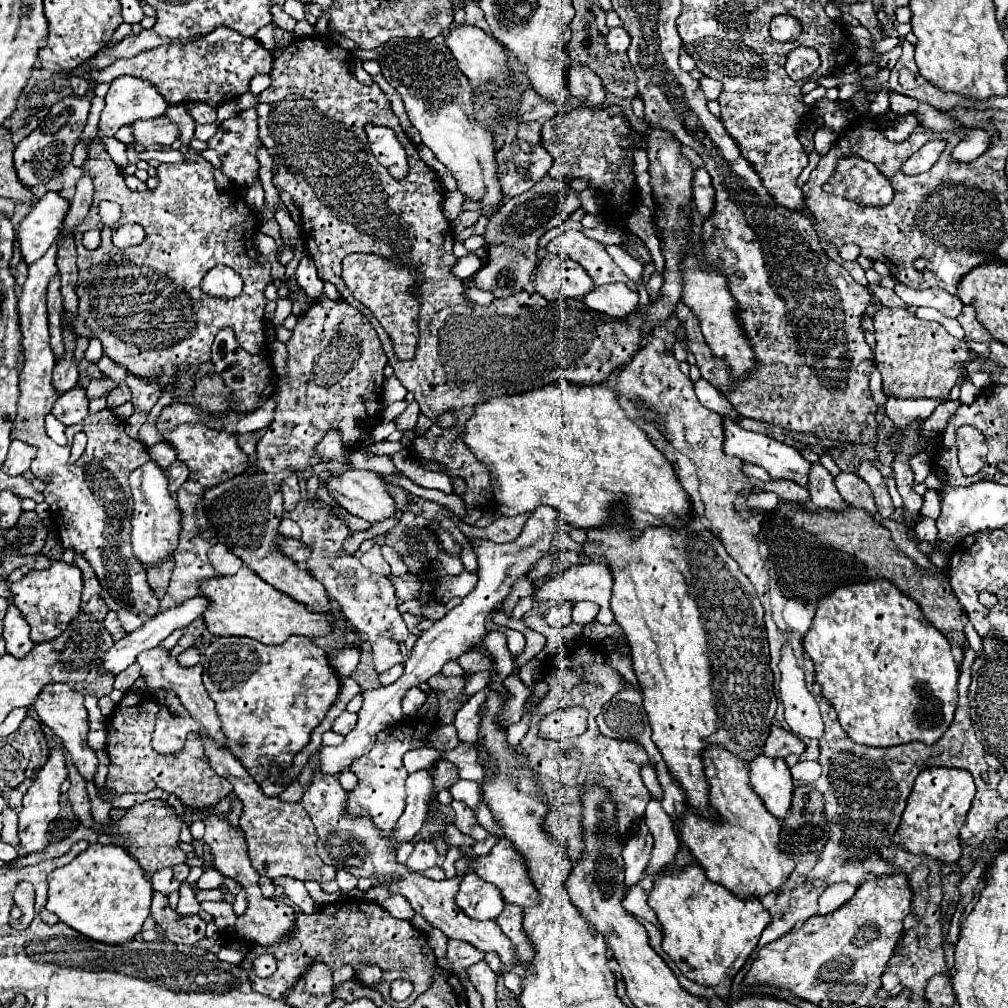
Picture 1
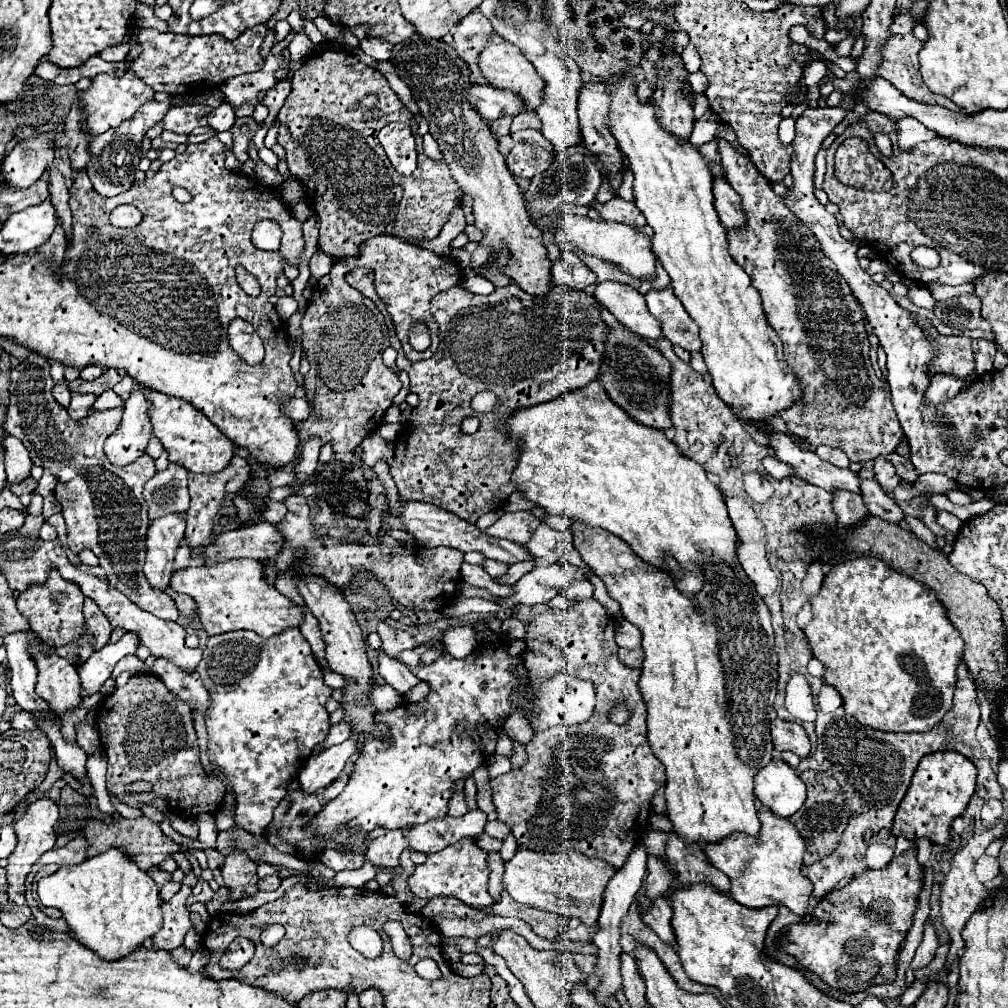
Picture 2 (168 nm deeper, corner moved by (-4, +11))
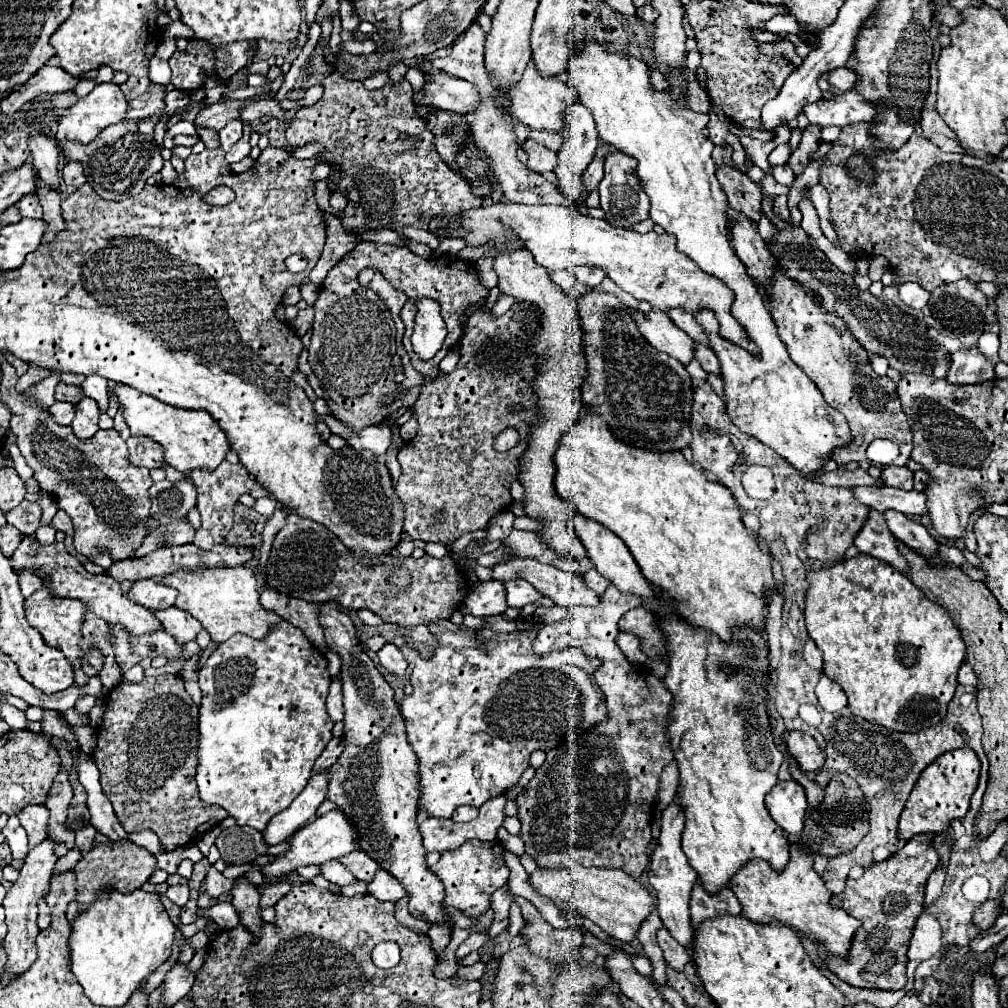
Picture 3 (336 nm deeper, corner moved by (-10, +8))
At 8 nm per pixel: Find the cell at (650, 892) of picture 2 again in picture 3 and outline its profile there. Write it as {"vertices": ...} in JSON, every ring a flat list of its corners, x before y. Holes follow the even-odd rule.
{"vertices":[[654,909,654,911,648,915,648,919,644,919,644,923,640,925,640,929,638,929,638,941,642,943,646,955,648,955,650,961,652,961,654,979,656,979,658,983,666,983,666,973,664,973,666,963,664,963,662,951,660,951,660,947,658,947,658,943,656,943,656,931,658,931,658,927,662,927,662,919,660,919,660,915,658,915,658,909]]}

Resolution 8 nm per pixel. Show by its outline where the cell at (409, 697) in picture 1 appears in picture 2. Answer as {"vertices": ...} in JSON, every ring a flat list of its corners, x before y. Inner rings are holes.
{"vertices":[[382,650,378,654,378,674,400,694,406,694,412,686,416,686,420,680,410,672,410,668,406,668,406,664,402,664,398,658,390,658,386,656]]}

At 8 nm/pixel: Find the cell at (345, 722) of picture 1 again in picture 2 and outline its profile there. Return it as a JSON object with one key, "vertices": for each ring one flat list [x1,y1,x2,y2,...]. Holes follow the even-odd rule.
{"vertices":[[340,722,340,724,336,724,336,726,332,726,330,728,330,732,328,732,328,736,326,736,326,740,320,744,324,750,326,748,330,748,330,746,334,746,334,744,342,744,344,740,348,740,350,738,350,732,352,732,352,726,348,724,348,722]]}

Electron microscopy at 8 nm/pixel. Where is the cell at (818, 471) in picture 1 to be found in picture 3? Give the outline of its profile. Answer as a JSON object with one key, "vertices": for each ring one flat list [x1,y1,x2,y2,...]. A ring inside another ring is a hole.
{"vertices":[[870,509,868,519,864,521,864,527,858,531,854,545,860,549,860,553,872,555,892,567,896,567,898,571,908,571,908,561,904,557,898,555,896,549,896,537,892,537,882,513,878,513,876,509]]}

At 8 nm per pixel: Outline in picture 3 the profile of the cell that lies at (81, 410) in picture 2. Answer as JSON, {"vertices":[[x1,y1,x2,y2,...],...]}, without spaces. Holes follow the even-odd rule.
{"vertices":[[84,397,76,403,76,417,72,421,72,429,80,439,88,439,98,431,100,407,94,399]]}

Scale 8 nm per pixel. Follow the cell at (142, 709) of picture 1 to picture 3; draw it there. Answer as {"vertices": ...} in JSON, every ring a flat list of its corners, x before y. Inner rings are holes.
{"vertices":[[178,675,144,677,140,683,122,681,116,685,106,699,106,713,102,725,96,729,98,751,94,761,100,769,100,783,112,807,130,833,136,829,152,829,166,851,180,845,194,843,200,835,210,831,222,819,228,817,220,805,208,805,198,797,198,787,194,781,198,765,198,707,184,689,184,681]]}

